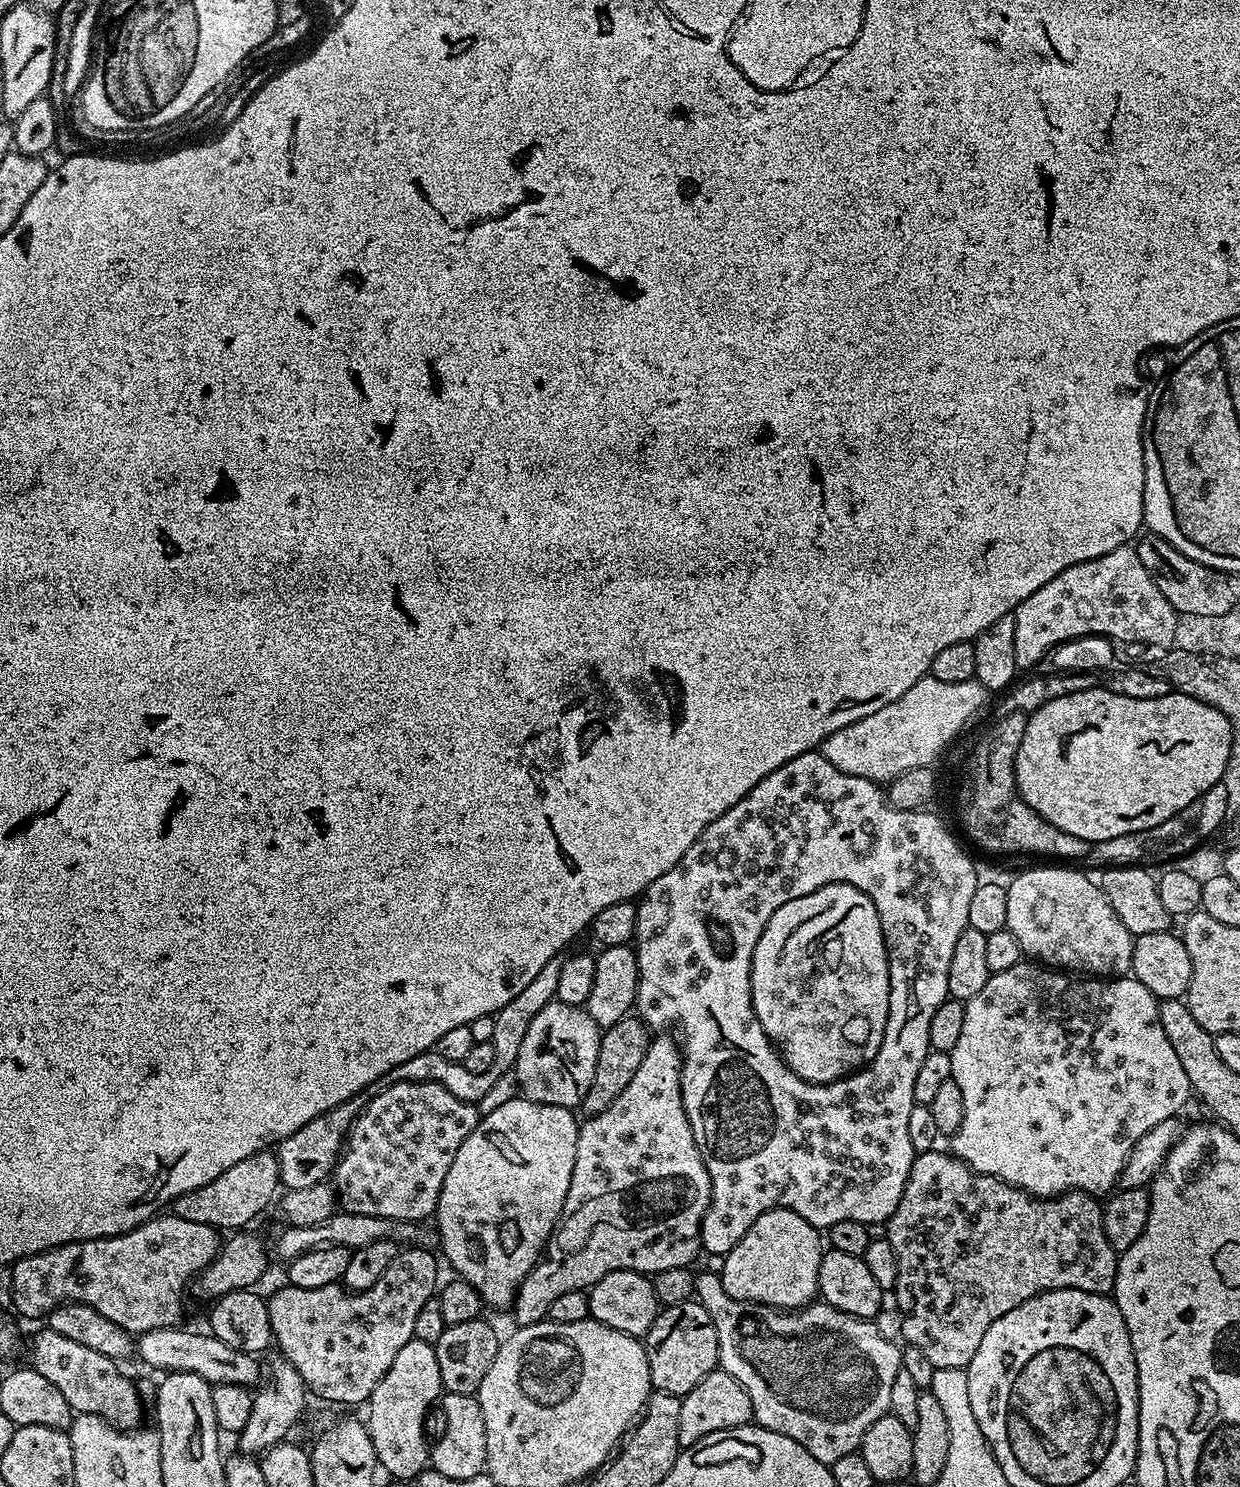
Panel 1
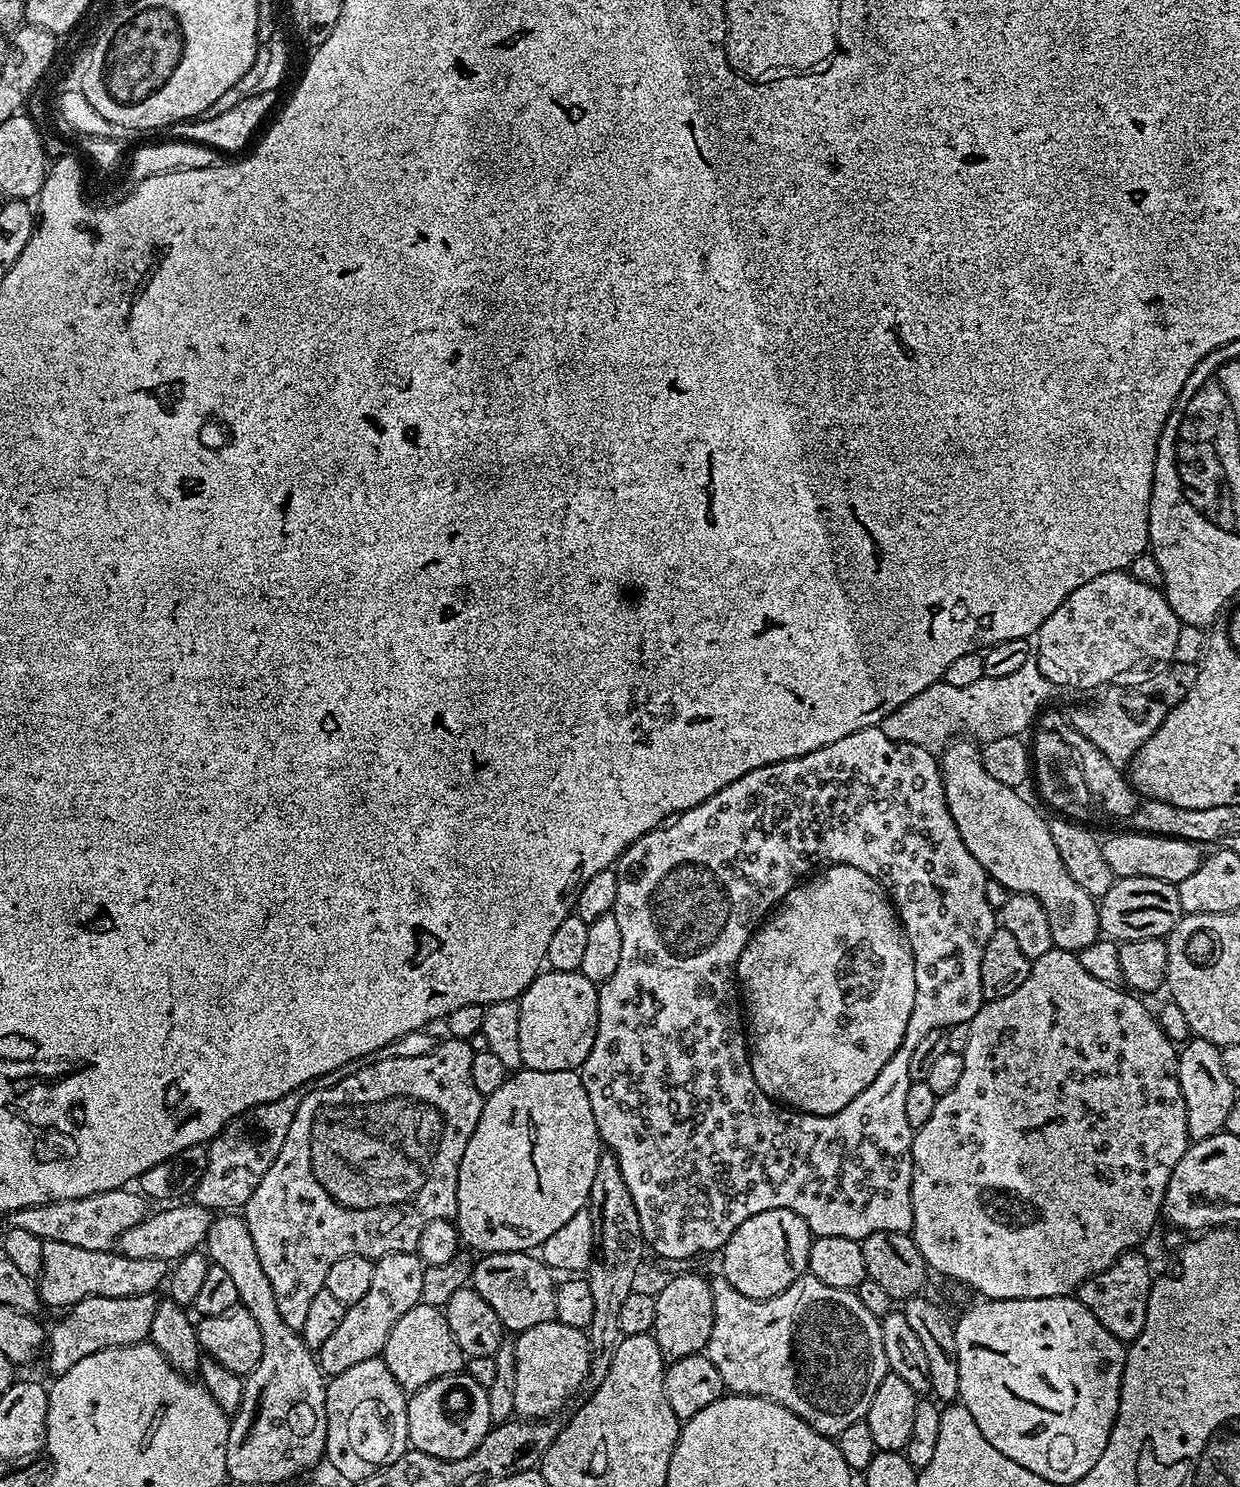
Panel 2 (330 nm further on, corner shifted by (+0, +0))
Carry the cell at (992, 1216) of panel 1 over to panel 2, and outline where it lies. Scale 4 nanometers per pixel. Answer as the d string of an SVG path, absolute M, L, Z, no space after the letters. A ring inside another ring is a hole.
M1140 1250L1124 1252L1110 1266L1106 1266L1106 1270L1086 1278L1086 1282L1082 1282L1074 1293L1076 1299L1082 1302L1082 1306L1086 1306L1086 1310L1090 1310L1090 1314L1094 1314L1094 1318L1098 1318L1098 1322L1102 1322L1102 1326L1106 1326L1106 1330L1114 1334L1114 1338L1125 1342L1136 1340L1146 1326L1146 1306L1150 1302L1154 1273L1142 1253Z

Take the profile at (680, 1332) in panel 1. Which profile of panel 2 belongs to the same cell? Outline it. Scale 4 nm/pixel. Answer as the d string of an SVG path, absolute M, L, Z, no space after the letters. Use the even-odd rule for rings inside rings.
M684 1272L673 1280L664 1284L661 1292L655 1293L656 1309L654 1310L654 1326L652 1332L656 1337L658 1346L662 1350L665 1361L681 1360L687 1356L701 1355L707 1349L710 1342L710 1330L714 1326L714 1298L712 1297L712 1286L707 1279L695 1276L692 1272Z

